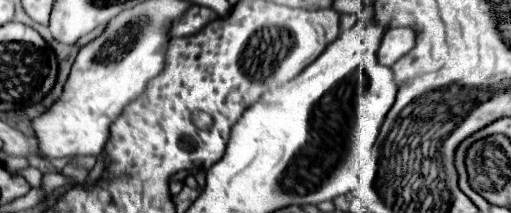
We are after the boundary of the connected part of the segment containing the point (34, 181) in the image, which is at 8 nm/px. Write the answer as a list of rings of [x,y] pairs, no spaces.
[[[26,168],[26,170],[18,172],[18,174],[22,174],[32,188],[42,188],[42,179],[44,176],[42,176],[42,172],[38,168]]]

